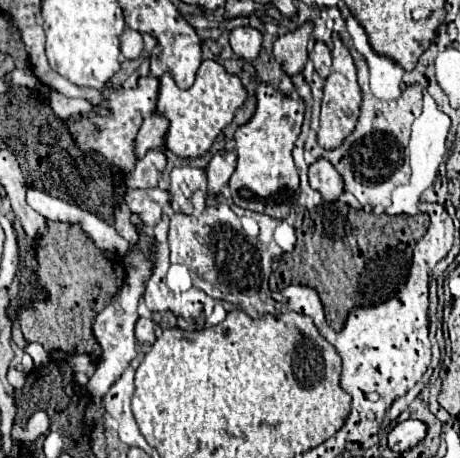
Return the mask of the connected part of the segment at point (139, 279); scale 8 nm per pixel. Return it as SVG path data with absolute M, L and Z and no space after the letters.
M141 237L139 243L127 251L125 263L131 263L133 267L129 269L119 295L109 303L109 307L105 307L95 317L95 323L93 323L93 335L95 335L97 343L103 349L103 355L101 355L99 363L97 363L97 371L95 371L95 375L87 383L87 389L95 397L103 397L109 391L109 387L113 385L113 381L119 379L119 375L127 369L127 365L131 363L131 359L137 357L133 329L135 329L135 323L139 319L139 315L137 315L137 303L139 303L139 297L143 295L143 287L145 287L147 275L151 275L151 239Z

